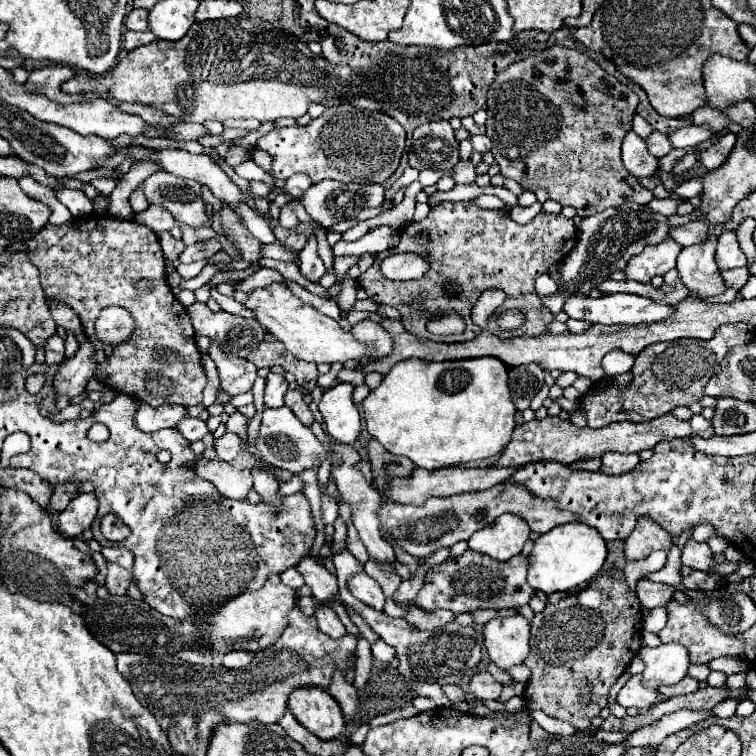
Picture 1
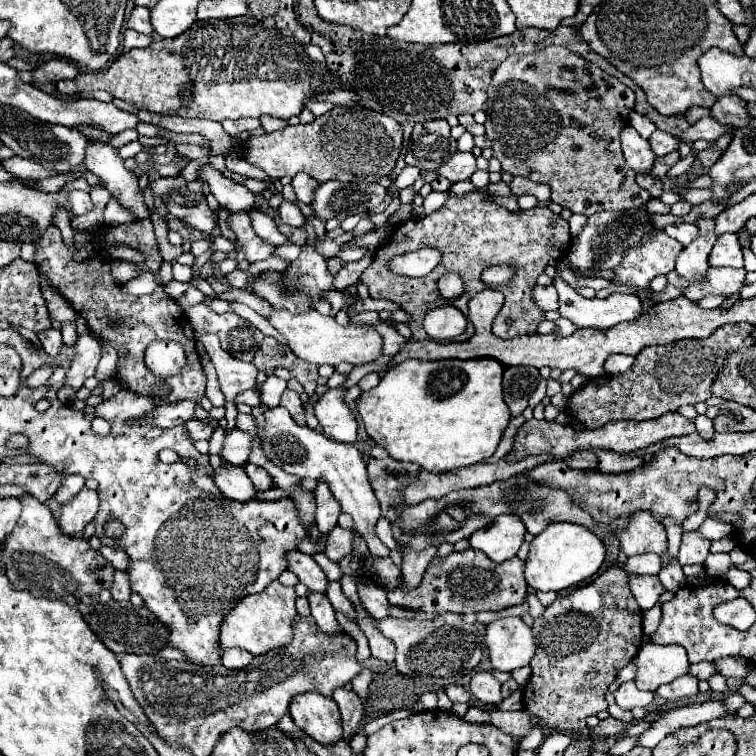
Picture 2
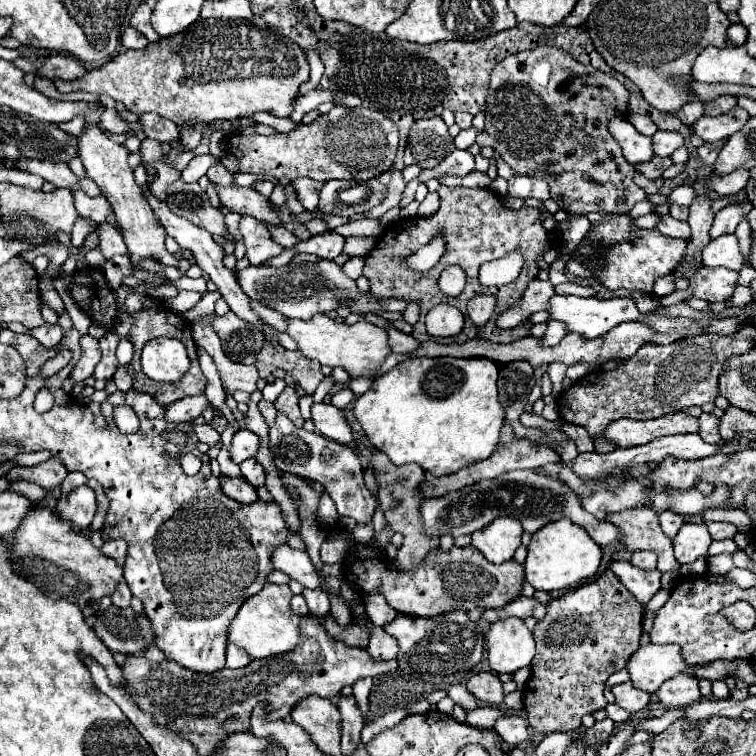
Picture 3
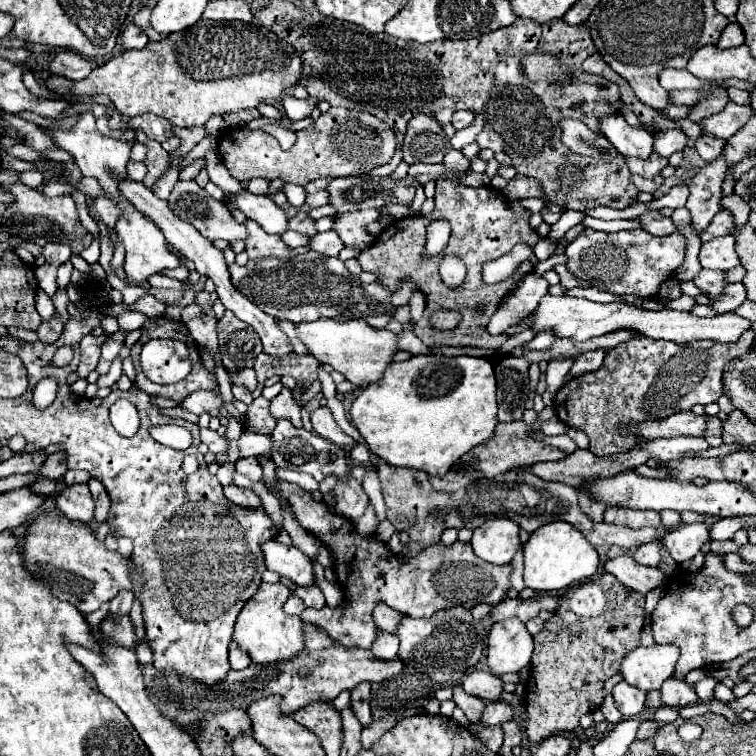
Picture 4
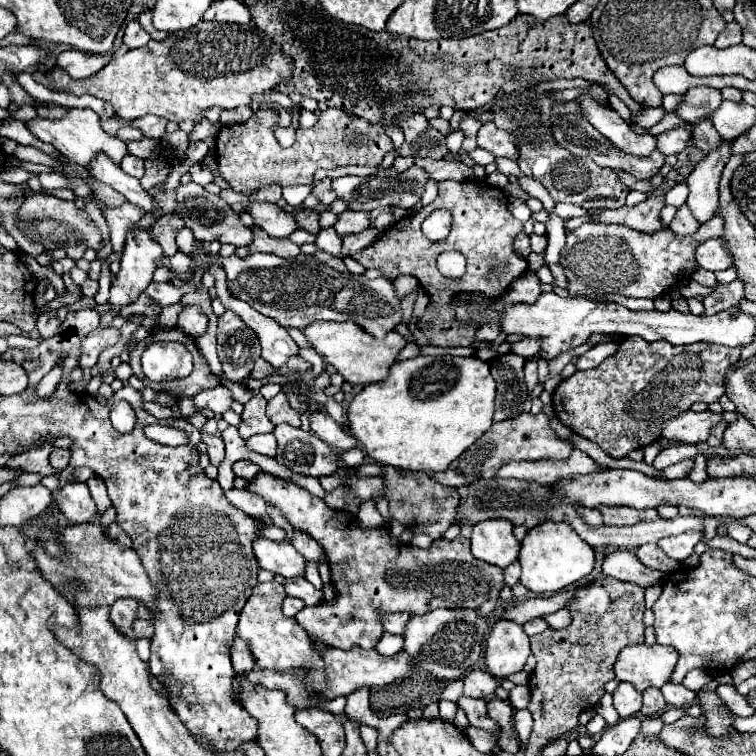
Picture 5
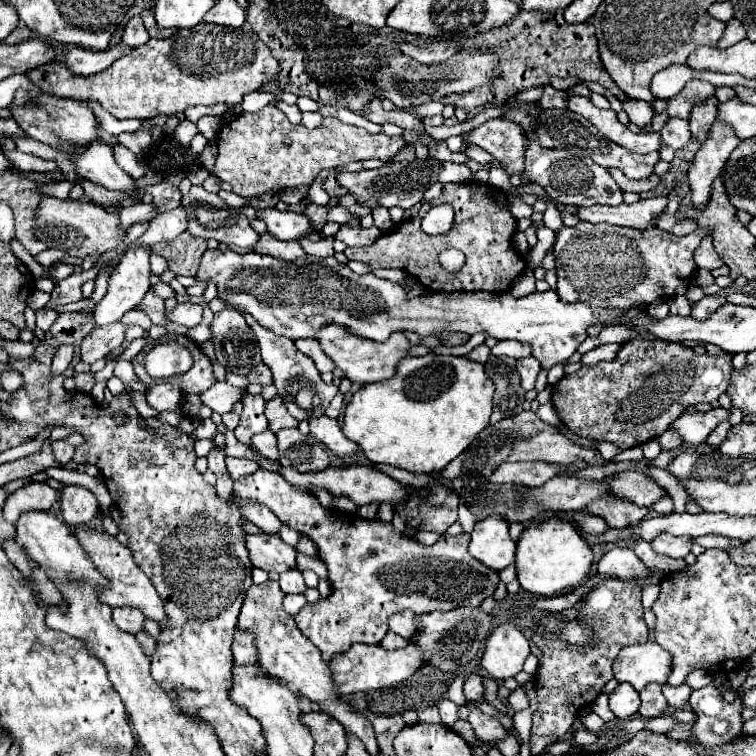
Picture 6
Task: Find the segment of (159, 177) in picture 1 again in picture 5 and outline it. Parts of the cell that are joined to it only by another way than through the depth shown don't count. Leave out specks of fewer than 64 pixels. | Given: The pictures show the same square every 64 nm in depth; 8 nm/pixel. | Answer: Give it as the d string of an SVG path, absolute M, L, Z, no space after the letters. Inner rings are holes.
M196 182L180 184L176 188L176 204L178 206L176 206L174 214L180 216L188 228L192 228L192 232L198 240L204 240L204 242L220 240L222 244L234 244L234 246L248 246L252 242L252 230L240 222L238 214L220 196L208 194Z

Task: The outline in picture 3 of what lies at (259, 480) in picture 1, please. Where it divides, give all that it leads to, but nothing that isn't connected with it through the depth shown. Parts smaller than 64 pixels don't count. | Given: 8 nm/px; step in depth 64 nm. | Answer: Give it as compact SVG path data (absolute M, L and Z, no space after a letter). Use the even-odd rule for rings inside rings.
M248 458L240 464L240 470L242 470L242 476L256 488L264 486L266 484L266 470L256 462L256 458Z

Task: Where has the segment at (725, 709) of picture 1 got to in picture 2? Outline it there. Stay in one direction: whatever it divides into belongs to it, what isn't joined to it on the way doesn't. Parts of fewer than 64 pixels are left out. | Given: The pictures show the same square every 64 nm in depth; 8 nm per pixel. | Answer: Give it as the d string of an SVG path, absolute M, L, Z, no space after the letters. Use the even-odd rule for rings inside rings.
M734 692L734 694L730 694L730 696L726 696L724 700L722 700L722 704L726 706L726 710L730 712L730 714L736 714L736 710L744 704L746 700L744 700L744 696L740 694L740 692Z

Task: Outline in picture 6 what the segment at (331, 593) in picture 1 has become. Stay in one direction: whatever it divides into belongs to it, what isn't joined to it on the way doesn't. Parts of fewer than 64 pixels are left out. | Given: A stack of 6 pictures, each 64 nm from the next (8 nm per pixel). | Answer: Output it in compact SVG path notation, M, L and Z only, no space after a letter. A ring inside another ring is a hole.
M246 536L246 548L256 568L278 574L296 568L296 548L284 544L280 536Z

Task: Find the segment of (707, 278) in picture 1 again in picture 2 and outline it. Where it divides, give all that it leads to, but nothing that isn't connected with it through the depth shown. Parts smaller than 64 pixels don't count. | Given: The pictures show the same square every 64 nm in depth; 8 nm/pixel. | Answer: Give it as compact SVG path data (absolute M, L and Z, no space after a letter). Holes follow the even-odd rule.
M712 218L698 220L696 226L700 228L700 236L690 246L686 246L676 258L676 272L690 284L706 280L706 272L710 268L708 252L712 252L712 244L716 244Z

